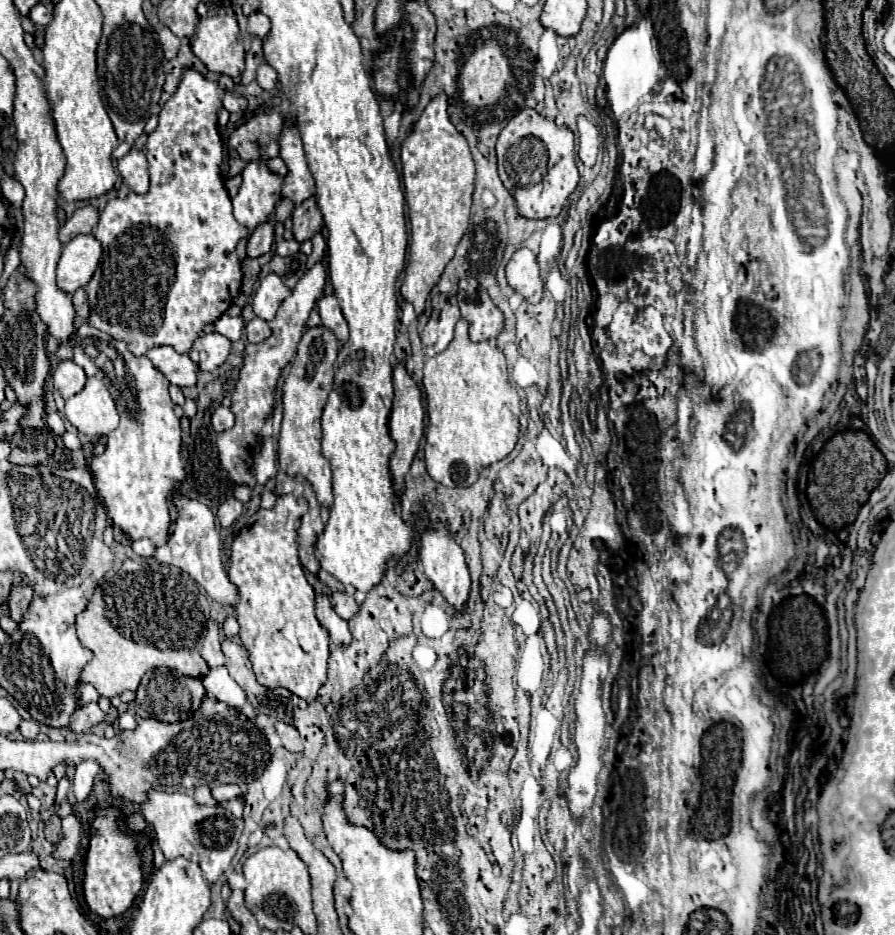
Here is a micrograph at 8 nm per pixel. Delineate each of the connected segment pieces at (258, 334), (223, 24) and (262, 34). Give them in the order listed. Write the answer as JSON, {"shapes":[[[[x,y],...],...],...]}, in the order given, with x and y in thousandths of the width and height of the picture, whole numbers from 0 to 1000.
{"shapes":[[[[285,339],[285,341],[280,341],[280,343],[276,345],[274,356],[276,356],[278,367],[292,367],[292,365],[296,365],[298,360],[303,360],[305,354],[303,354],[303,348],[301,348],[296,341]]],[[[240,16],[225,20],[213,42],[213,50],[216,57],[238,78],[265,82],[274,74],[272,40],[260,16]]],[[[287,12],[287,14],[278,16],[278,29],[276,29],[276,33],[280,37],[289,40],[289,42],[296,42],[301,37],[301,33],[303,33],[303,25],[301,25],[301,20],[292,12]]]]}

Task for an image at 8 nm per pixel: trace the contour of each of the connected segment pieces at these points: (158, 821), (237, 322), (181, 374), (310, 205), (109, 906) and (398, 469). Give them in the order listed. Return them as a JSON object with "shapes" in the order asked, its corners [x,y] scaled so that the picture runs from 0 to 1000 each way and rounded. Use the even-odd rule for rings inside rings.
{"shapes":[[[[166,844],[162,857],[155,863],[155,870],[173,887],[175,902],[182,908],[187,921],[202,914],[211,921],[218,921],[234,944],[240,944],[258,925],[258,919],[265,910],[265,899],[272,889],[272,876],[260,874],[251,861],[229,863],[218,859],[218,855],[207,848]]],[[[254,335],[247,337],[242,343],[240,343],[240,352],[251,358],[254,363],[258,365],[267,365],[269,358],[272,358],[272,350],[274,350],[274,339],[272,335],[269,337],[263,337],[263,339],[256,339]]],[[[178,369],[166,373],[164,382],[187,401],[191,412],[209,414],[220,410],[220,388],[211,382],[211,378],[200,378],[189,369]]],[[[345,211],[327,226],[327,251],[334,260],[347,256],[352,249],[356,249],[361,243],[361,230],[354,221],[354,213]],[[350,245],[350,249],[347,249]]],[[[128,863],[106,867],[102,906],[95,917],[95,944],[93,944],[95,964],[102,974],[117,983],[142,974],[149,968],[155,953],[160,951],[160,934],[153,904],[142,891],[135,889],[133,876],[135,874]]],[[[444,388],[439,393],[439,405],[441,405],[441,433],[439,433],[439,444],[437,444],[435,457],[437,457],[437,467],[444,474],[444,478],[441,478],[441,484],[437,487],[437,508],[439,508],[441,525],[448,527],[453,506],[457,504],[459,493],[466,484],[468,472],[473,467],[473,446],[475,446],[475,442],[473,442],[473,431],[470,431],[470,418],[468,418],[464,405],[457,401],[453,388]]]]}

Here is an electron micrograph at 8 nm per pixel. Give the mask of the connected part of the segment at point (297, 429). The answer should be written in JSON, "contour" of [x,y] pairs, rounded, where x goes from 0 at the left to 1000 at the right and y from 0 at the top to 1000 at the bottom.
{"contour":[[[361,348],[343,352],[325,397],[316,412],[316,452],[312,467],[312,497],[325,510],[339,510],[347,517],[354,536],[361,542],[370,542],[372,538],[372,521],[370,521],[370,497],[359,484],[359,442],[365,431],[365,422],[372,412],[372,388],[377,384],[379,365],[372,354]]]}

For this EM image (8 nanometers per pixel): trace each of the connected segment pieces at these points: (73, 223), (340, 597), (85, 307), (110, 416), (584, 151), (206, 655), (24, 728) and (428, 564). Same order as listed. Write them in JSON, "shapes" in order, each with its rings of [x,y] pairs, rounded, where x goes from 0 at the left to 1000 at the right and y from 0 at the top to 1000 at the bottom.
{"shapes":[[[[97,219],[86,224],[82,232],[66,245],[66,258],[73,262],[91,249],[102,249],[108,243],[108,236],[111,236],[111,226],[106,221]]],[[[372,634],[370,647],[372,647],[374,656],[385,664],[390,664],[401,653],[401,647],[397,645],[397,641],[390,634]]],[[[88,307],[88,309],[82,313],[82,326],[84,326],[85,333],[83,349],[87,352],[91,347],[97,345],[97,341],[99,341],[99,324],[97,324],[95,307]]],[[[99,403],[93,418],[73,429],[73,446],[93,465],[120,465],[133,455],[128,429],[108,403]]],[[[651,123],[645,125],[645,134],[647,134],[647,168],[656,179],[663,179],[669,161],[669,136]]],[[[235,666],[230,671],[228,677],[229,688],[227,688],[227,696],[225,696],[225,703],[236,711],[236,713],[242,713],[242,711],[251,711],[251,701],[247,696],[247,681],[245,681],[245,675],[247,675],[242,666]]],[[[26,771],[23,773],[23,778],[21,778],[21,782],[23,782],[23,786],[28,788],[28,790],[39,790],[41,788],[41,784],[44,784],[44,773],[41,771]]],[[[493,566],[493,568],[477,568],[470,572],[470,587],[468,587],[468,600],[473,602],[475,615],[477,619],[484,624],[484,628],[497,639],[497,643],[508,651],[508,653],[517,653],[522,641],[524,641],[524,632],[526,632],[526,617],[524,617],[524,609],[517,596],[515,585],[508,581],[508,576],[504,576],[504,572]]]]}

